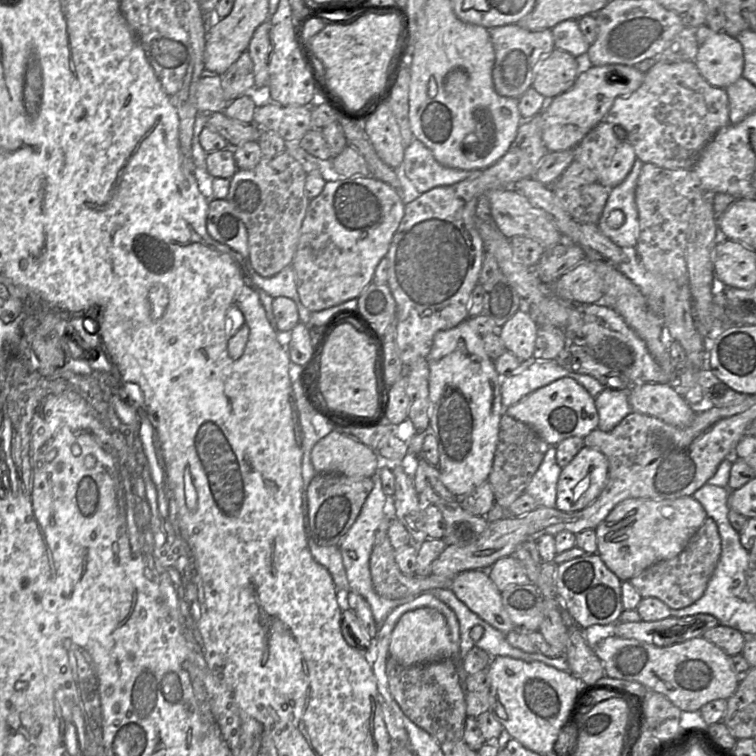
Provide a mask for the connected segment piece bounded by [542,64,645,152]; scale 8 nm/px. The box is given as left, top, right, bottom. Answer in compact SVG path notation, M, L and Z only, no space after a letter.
M609 64L584 65L573 86L558 97L548 100L542 110L542 141L548 152L573 150L583 138L604 121L619 97L628 97L643 83L645 74L634 66Z

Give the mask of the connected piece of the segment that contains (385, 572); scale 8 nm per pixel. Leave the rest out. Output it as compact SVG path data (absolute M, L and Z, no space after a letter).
M389 539L379 546L374 546L369 559L371 580L375 592L386 599L415 598L437 588L449 588L453 577L407 576L395 562L395 550Z

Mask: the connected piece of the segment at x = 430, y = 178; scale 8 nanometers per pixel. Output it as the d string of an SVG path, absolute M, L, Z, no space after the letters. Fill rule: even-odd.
M416 138L405 149L403 168L406 176L421 194L436 187L474 179L483 171L483 169L461 170L443 166L435 159L432 152Z

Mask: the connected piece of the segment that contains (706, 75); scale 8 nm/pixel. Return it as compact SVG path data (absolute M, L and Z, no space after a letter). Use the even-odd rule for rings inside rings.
M724 30L699 45L694 60L701 76L712 86L727 88L743 74L743 47Z

